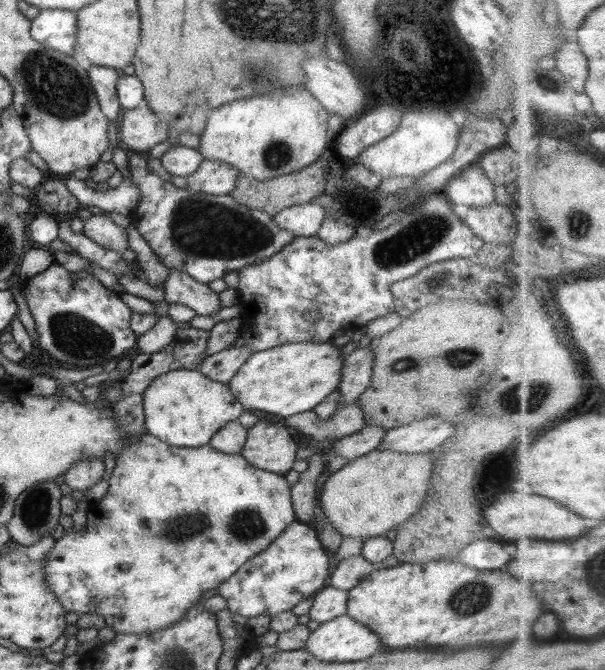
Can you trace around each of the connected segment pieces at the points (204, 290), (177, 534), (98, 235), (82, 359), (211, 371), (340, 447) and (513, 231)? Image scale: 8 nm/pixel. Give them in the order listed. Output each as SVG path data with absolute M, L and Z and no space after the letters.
M168 267L168 275L163 284L164 300L170 304L184 304L192 308L197 315L222 317L228 314L220 302L220 294L212 291L208 285L194 280L182 270Z
M146 434L140 443L131 445L116 458L115 462L114 472L106 478L110 488L104 497L92 504L84 531L80 532L74 528L69 532L57 533L54 547L44 558L44 577L48 581L48 589L56 593L66 614L69 612L78 615L100 614L105 619L106 627L114 629L116 633L136 635L146 632L156 633L158 629L164 629L182 619L192 605L203 602L202 596L205 590L218 588L226 582L249 558L266 550L289 524L297 520L291 500L290 484L285 476L261 470L239 454L222 454L209 445L193 448L174 447L156 436Z
M107 213L99 216L92 215L84 220L83 230L84 235L104 248L119 252L129 248L125 229L114 223Z
M55 261L46 270L27 279L24 285L26 302L39 336L38 344L50 356L86 368L106 364L136 344L137 334L130 328L130 318L134 312L122 301L120 294L110 291L90 271L73 273Z
M250 345L230 347L206 357L198 369L213 381L228 384L252 354L254 351Z
M364 425L364 428L355 434L333 442L330 452L346 458L350 462L356 457L374 451L384 439L386 432L386 428L382 426Z
M496 202L482 207L470 207L463 222L485 243L510 244L518 233L512 207Z

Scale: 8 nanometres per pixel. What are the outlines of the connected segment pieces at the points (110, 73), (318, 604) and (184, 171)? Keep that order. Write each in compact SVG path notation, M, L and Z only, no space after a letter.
M92 65L88 70L88 75L104 116L108 118L109 122L118 124L124 112L116 90L120 74L112 68Z
M332 585L324 586L313 595L313 603L308 611L308 616L316 622L323 623L346 615L347 598L347 591Z
M182 145L170 147L170 149L160 157L163 172L182 177L187 177L196 171L204 159L204 156L202 156L198 150Z

